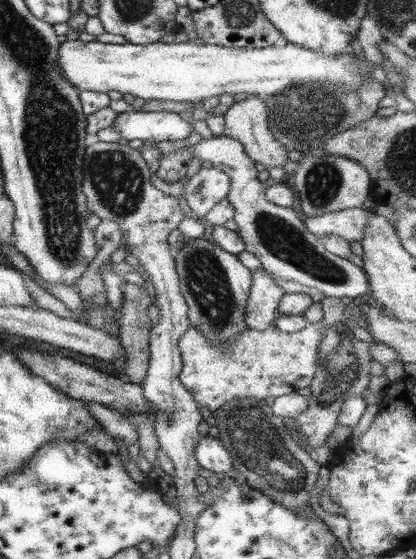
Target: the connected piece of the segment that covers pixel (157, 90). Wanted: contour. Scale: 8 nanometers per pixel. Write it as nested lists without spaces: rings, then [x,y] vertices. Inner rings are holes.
[[[282,35],[272,46],[254,47],[243,49],[238,47],[223,47],[211,44],[194,44],[193,41],[180,43],[148,43],[147,45],[135,45],[133,43],[112,44],[98,40],[82,41],[77,36],[69,36],[67,41],[59,45],[59,66],[63,76],[75,86],[75,88],[99,93],[108,93],[117,90],[123,95],[131,93],[141,99],[161,99],[167,101],[197,101],[225,95],[225,93],[246,93],[247,95],[259,95],[263,98],[275,93],[281,93],[285,89],[297,87],[309,82],[325,83],[325,85],[337,85],[341,91],[357,91],[367,83],[367,77],[371,74],[384,80],[384,72],[375,69],[375,66],[366,59],[359,57],[349,50],[340,55],[324,55],[321,51],[304,49],[297,44],[288,42]]]

